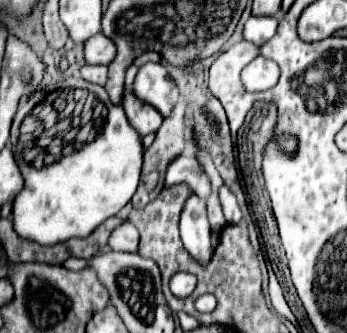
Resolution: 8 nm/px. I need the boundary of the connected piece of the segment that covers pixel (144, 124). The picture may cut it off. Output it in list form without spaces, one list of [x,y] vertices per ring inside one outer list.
[[[125,91],[123,109],[127,113],[127,119],[129,119],[131,127],[139,135],[155,133],[161,127],[161,123],[163,123],[163,117],[159,117],[159,113],[155,113],[155,109],[151,109],[143,101],[139,101],[131,91]]]

